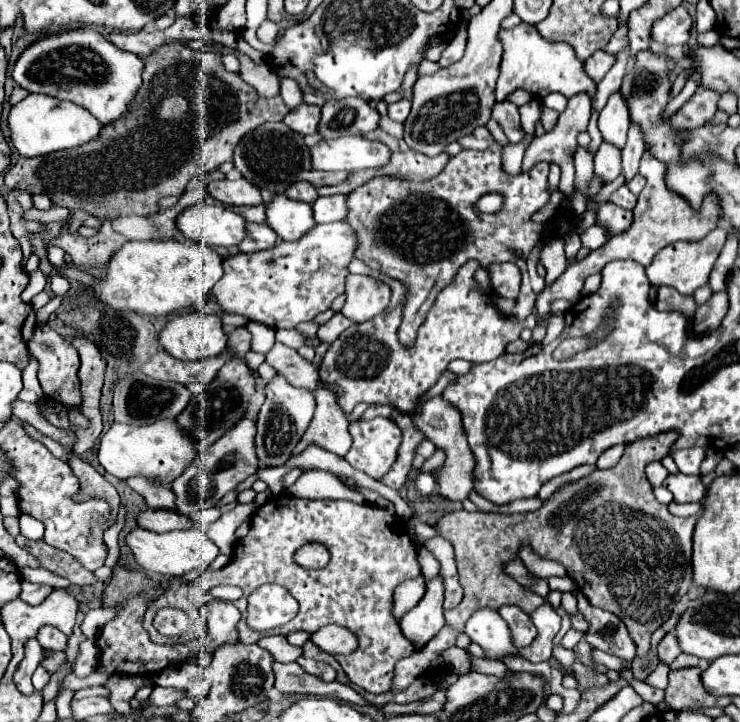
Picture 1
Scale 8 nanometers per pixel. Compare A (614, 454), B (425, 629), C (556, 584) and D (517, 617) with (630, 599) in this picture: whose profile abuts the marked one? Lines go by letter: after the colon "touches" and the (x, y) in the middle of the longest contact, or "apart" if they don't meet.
A: touches (616, 463)
B: touches (444, 620)
C: touches (572, 580)
D: touches (516, 606)

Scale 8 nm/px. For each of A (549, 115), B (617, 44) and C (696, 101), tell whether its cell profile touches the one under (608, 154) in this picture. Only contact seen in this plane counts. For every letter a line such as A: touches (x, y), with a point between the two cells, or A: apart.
A: apart
B: apart
C: apart

